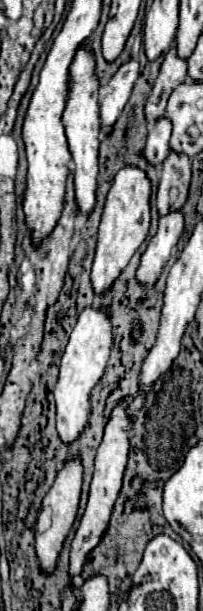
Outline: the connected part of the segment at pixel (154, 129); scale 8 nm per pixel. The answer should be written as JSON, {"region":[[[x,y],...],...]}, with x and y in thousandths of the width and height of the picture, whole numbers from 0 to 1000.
{"region":[[[793,193],[793,200],[764,200],[734,209],[724,239],[714,239],[714,259],[724,259],[724,265],[744,272],[803,268],[813,259],[842,252],[833,223],[842,223],[842,206],[833,206],[823,193]]]}

